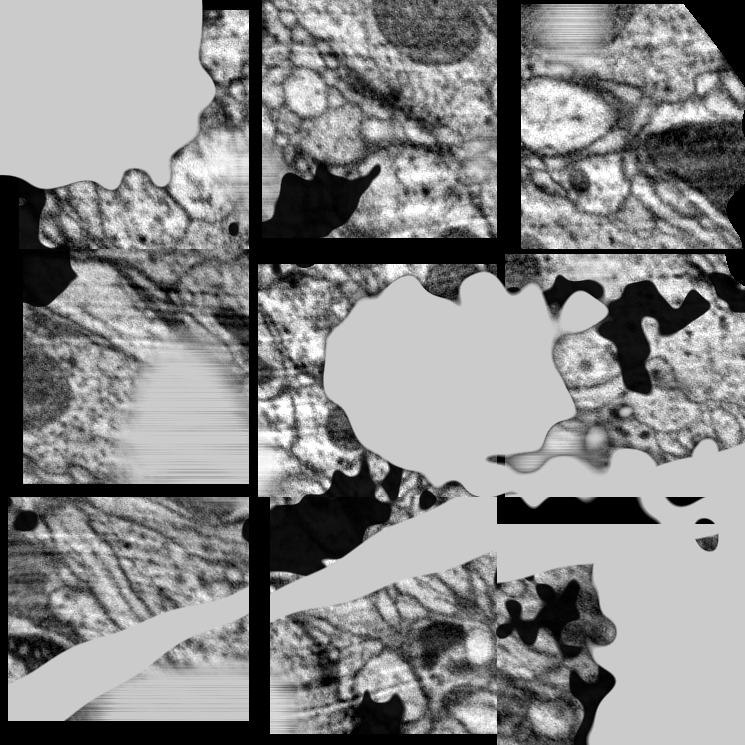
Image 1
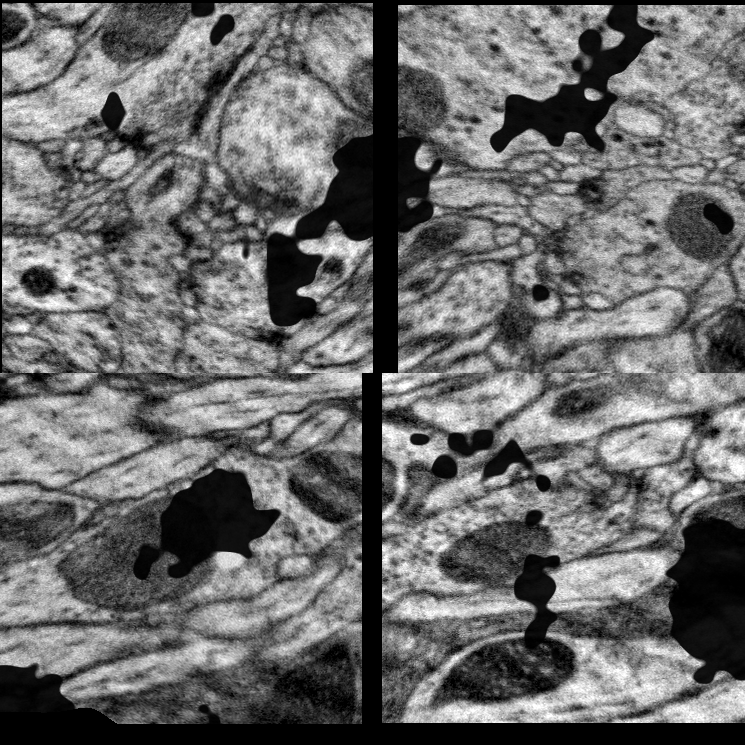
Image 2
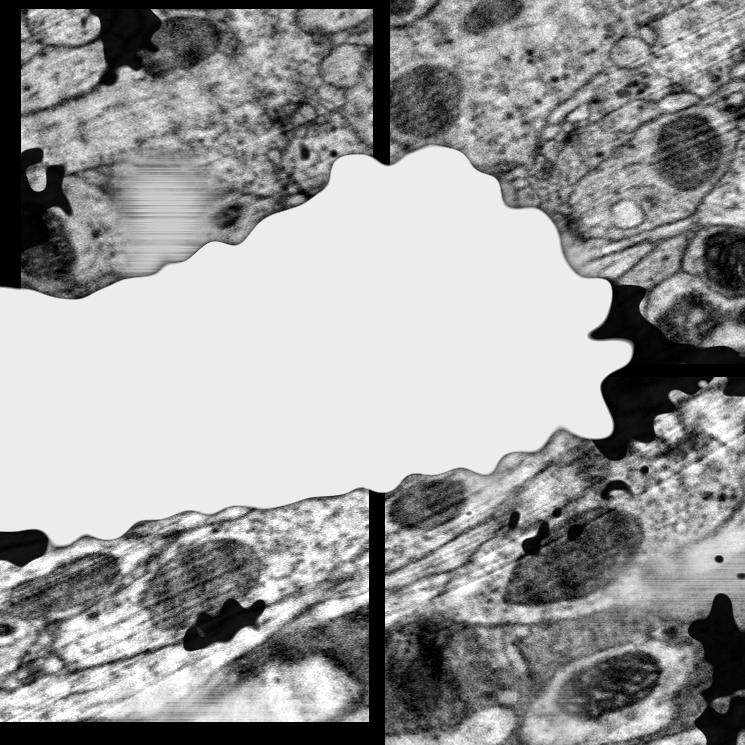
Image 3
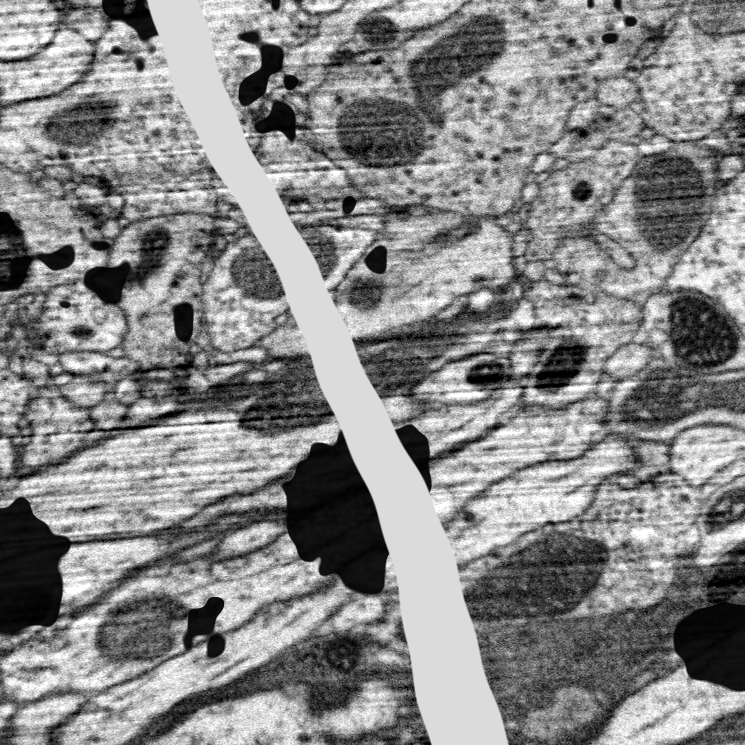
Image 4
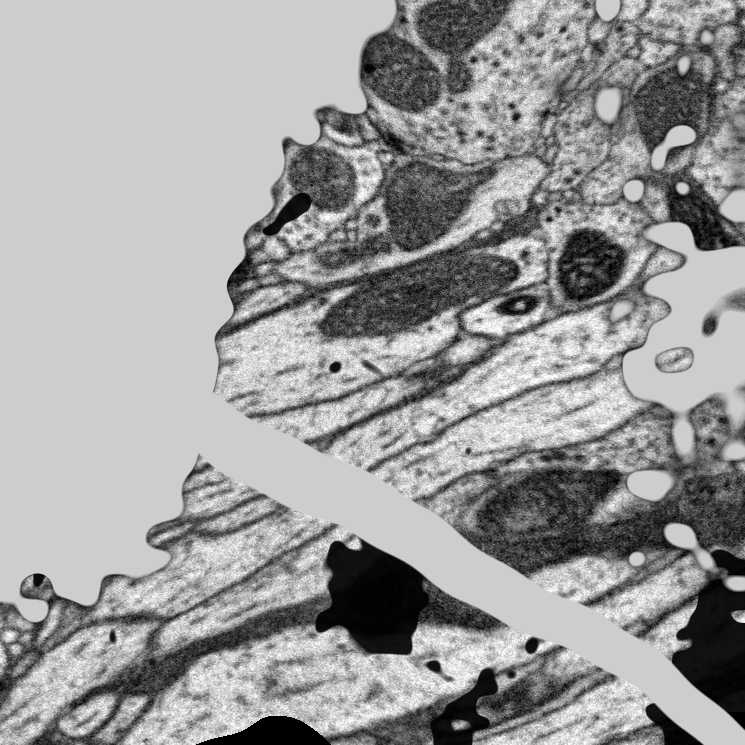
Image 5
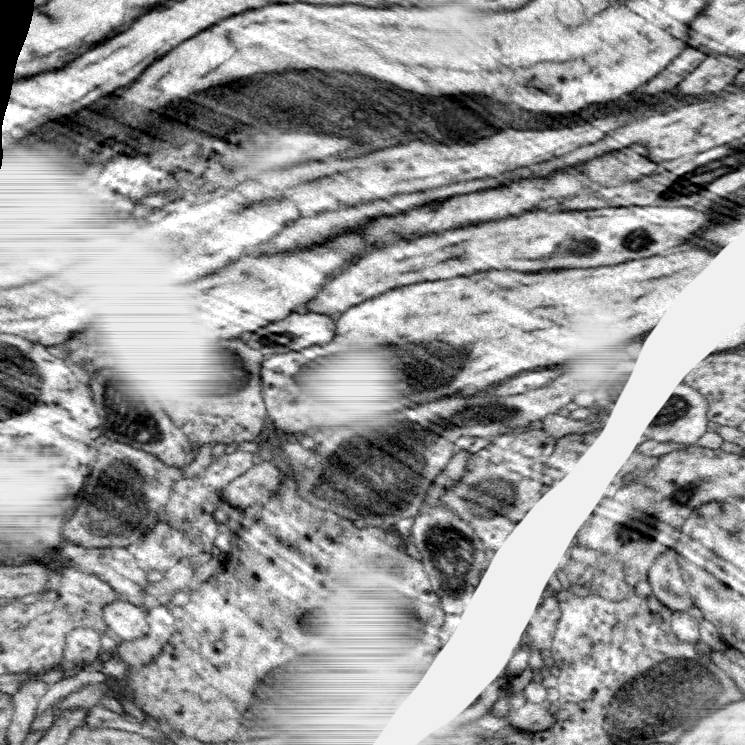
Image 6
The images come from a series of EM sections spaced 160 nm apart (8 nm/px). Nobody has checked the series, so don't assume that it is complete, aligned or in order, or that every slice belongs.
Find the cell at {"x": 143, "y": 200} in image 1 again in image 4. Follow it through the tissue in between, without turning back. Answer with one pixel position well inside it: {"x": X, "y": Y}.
{"x": 97, "y": 367}

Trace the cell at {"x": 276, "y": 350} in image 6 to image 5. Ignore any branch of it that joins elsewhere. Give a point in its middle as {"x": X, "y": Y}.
{"x": 509, "y": 314}

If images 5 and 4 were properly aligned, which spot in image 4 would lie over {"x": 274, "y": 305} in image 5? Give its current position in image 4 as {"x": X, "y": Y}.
{"x": 201, "y": 390}

